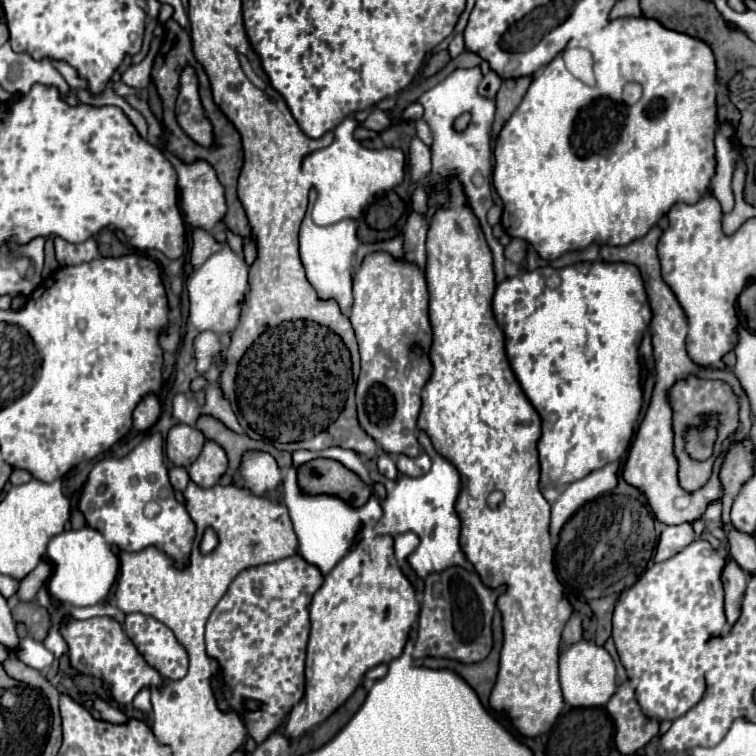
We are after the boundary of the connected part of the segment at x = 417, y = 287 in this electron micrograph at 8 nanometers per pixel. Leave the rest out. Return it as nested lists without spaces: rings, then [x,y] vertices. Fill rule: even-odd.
[[[375,252],[365,256],[361,268],[353,278],[353,298],[355,304],[351,308],[351,324],[359,342],[361,352],[361,374],[357,380],[357,414],[361,428],[387,452],[387,454],[407,454],[417,456],[421,446],[415,436],[417,414],[421,408],[421,390],[431,376],[431,326],[427,316],[427,282],[423,272],[409,262],[401,262],[391,258],[389,254]]]

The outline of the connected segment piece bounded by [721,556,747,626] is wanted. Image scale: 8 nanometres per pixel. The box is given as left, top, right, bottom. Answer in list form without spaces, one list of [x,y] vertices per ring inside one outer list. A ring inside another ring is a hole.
[[[729,556],[721,578],[725,588],[725,616],[731,626],[735,624],[735,618],[739,618],[739,598],[743,598],[743,590],[747,586],[747,572]]]

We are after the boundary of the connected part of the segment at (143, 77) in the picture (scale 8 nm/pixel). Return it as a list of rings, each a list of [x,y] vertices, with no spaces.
[[[143,60],[143,62],[137,64],[137,66],[129,66],[129,68],[123,72],[121,80],[123,80],[127,86],[137,88],[137,90],[147,88],[149,82],[151,82],[151,64],[153,64],[151,60]]]

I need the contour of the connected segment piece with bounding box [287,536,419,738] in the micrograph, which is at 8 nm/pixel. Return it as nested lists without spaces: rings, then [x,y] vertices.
[[[391,536],[365,537],[361,542],[345,554],[337,566],[325,576],[321,588],[313,594],[311,606],[311,636],[307,646],[307,664],[305,664],[305,696],[291,710],[287,722],[287,734],[297,738],[315,724],[327,720],[361,684],[365,672],[377,664],[389,664],[397,656],[401,656],[411,628],[419,618],[419,602],[415,598],[415,590],[411,582],[403,576],[397,560],[393,556],[393,538]]]

